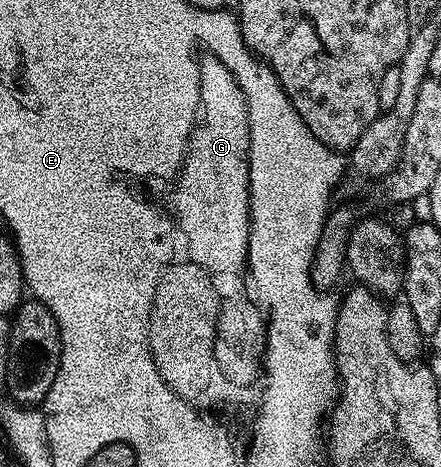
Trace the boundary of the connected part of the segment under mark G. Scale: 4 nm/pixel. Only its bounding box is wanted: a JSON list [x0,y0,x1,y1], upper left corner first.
[169,57,251,275]

